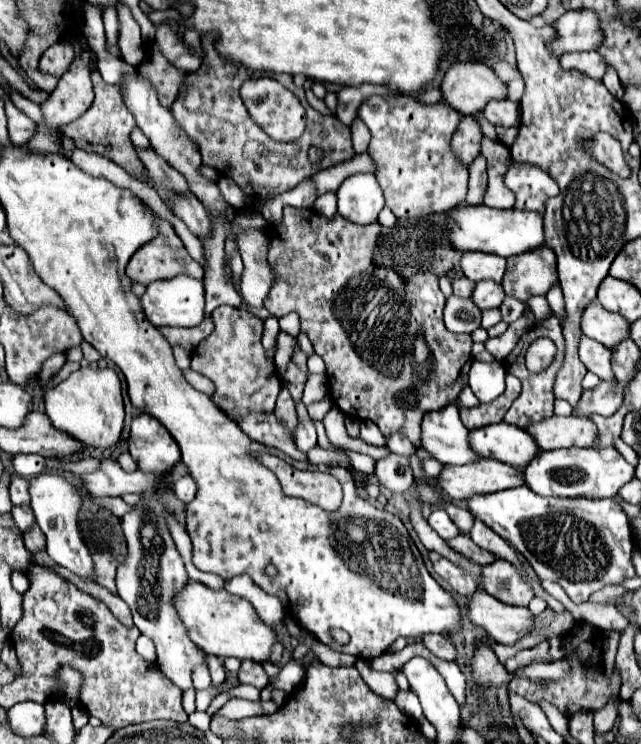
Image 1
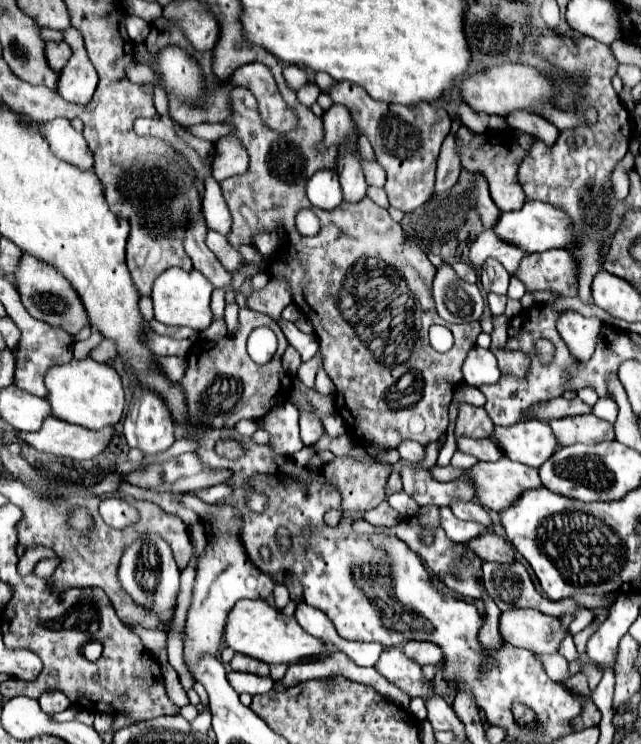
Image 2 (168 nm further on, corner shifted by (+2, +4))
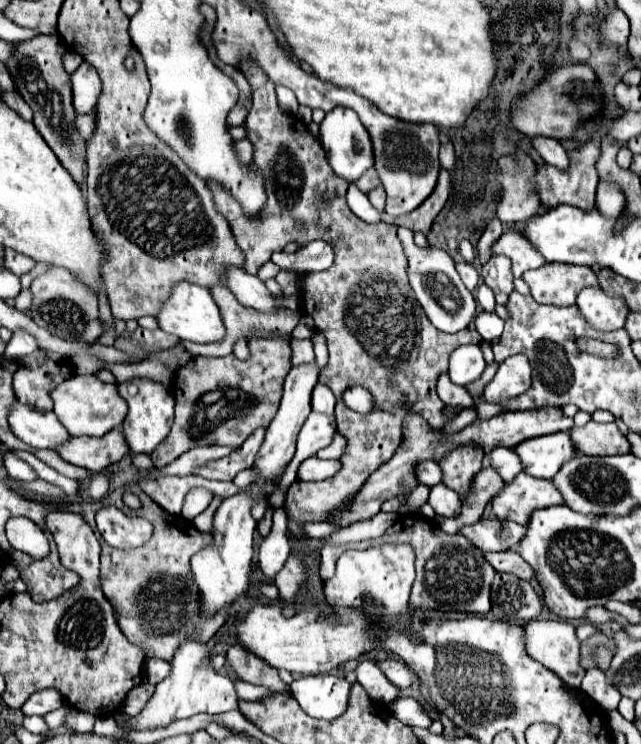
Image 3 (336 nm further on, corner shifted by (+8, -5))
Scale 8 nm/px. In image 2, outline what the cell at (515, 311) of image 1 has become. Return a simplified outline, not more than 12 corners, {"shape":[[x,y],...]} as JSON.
{"shape":[[511,276],[507,296],[521,300],[525,292],[525,284]]}

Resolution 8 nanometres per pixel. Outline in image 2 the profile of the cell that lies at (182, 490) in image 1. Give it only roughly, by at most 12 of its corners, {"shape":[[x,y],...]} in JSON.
{"shape":[[227,484],[211,486],[201,492],[201,500],[217,504],[233,494]]}

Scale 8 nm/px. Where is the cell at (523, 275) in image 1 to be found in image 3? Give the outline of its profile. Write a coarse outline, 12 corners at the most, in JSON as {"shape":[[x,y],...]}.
{"shape":[[545,263],[525,271],[537,303],[575,305],[599,285],[591,267]]}

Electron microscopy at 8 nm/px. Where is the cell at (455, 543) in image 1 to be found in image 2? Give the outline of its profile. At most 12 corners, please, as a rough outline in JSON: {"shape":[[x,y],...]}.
{"shape":[[497,536],[473,538],[469,546],[485,562],[515,562],[513,546]]}

